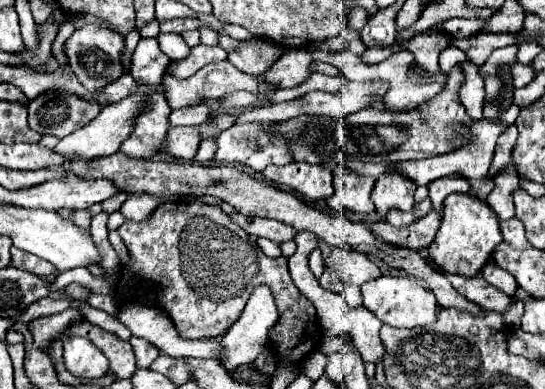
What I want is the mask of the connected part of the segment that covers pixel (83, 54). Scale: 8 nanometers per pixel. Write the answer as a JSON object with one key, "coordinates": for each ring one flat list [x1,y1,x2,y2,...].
{"coordinates":[[85,24,77,28,71,34,71,38,65,42,65,54,69,58,73,74,79,78,83,86,87,86,87,90,93,92,123,74,121,60,119,60,121,52,123,52,123,36,119,32,111,32,95,24]]}

